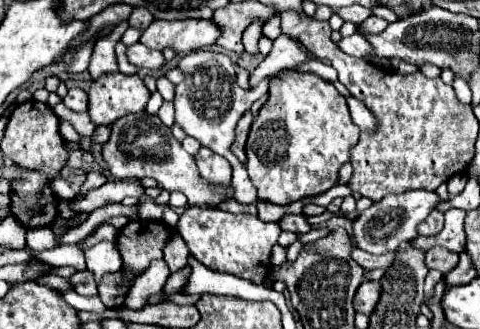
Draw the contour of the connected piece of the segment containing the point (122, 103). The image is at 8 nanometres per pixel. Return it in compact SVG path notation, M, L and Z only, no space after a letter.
M122 72L106 74L90 86L88 114L96 126L112 124L128 112L144 110L148 98L150 90L140 76L126 76Z

